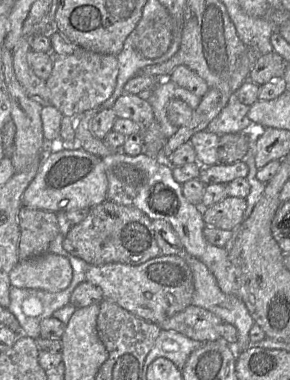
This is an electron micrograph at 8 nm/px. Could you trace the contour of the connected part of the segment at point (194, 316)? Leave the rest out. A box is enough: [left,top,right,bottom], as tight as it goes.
[160,305,224,343]

